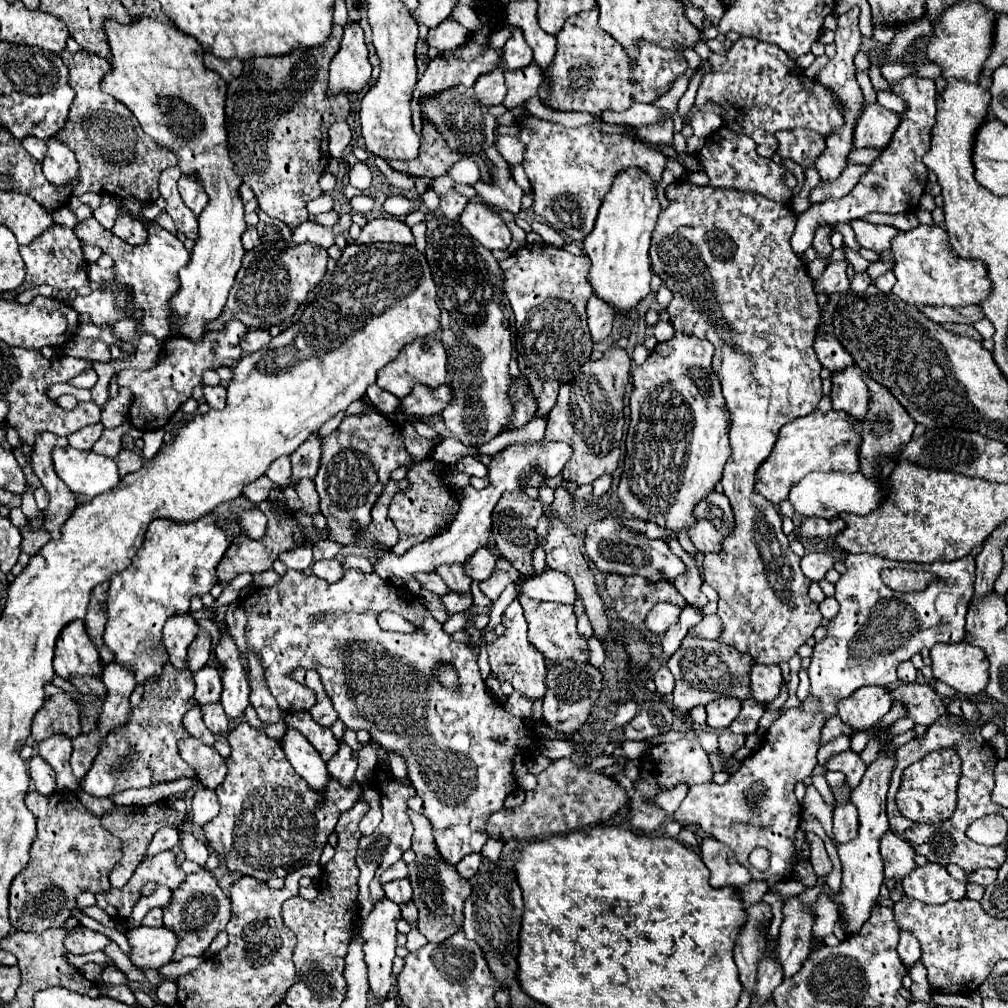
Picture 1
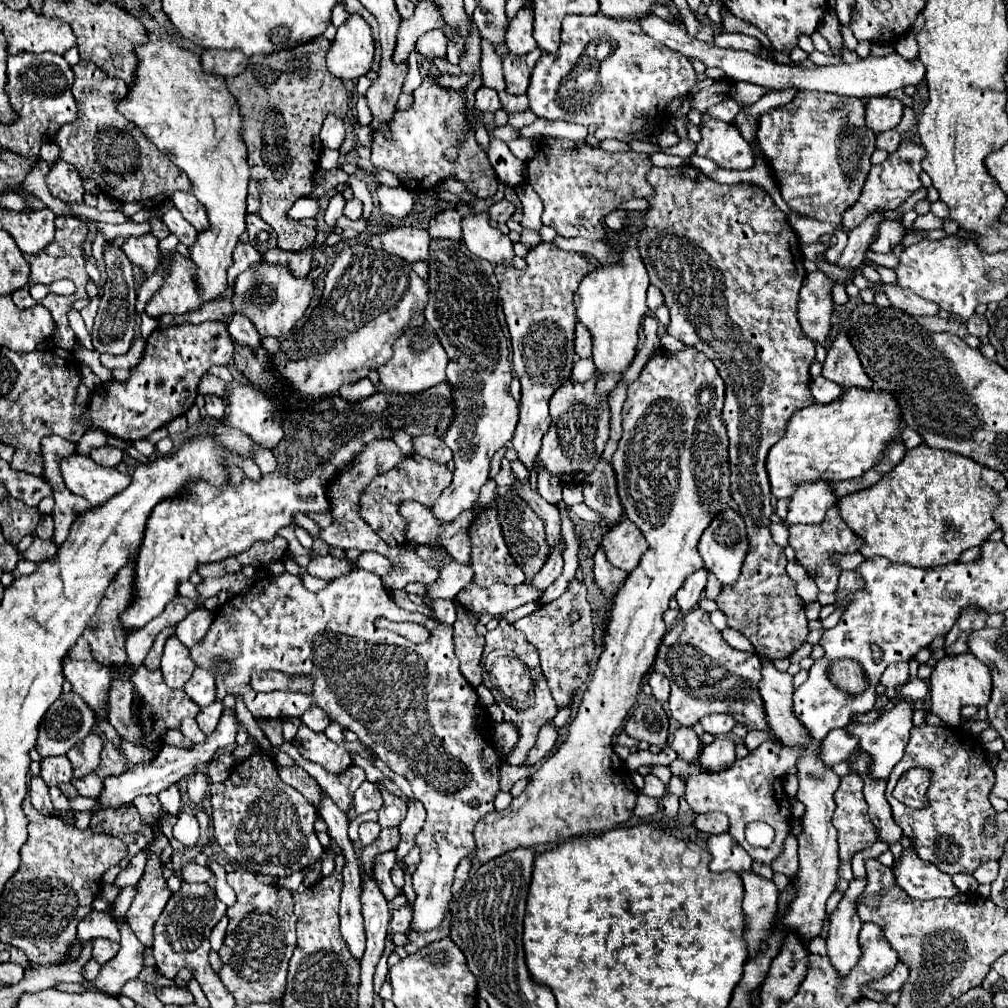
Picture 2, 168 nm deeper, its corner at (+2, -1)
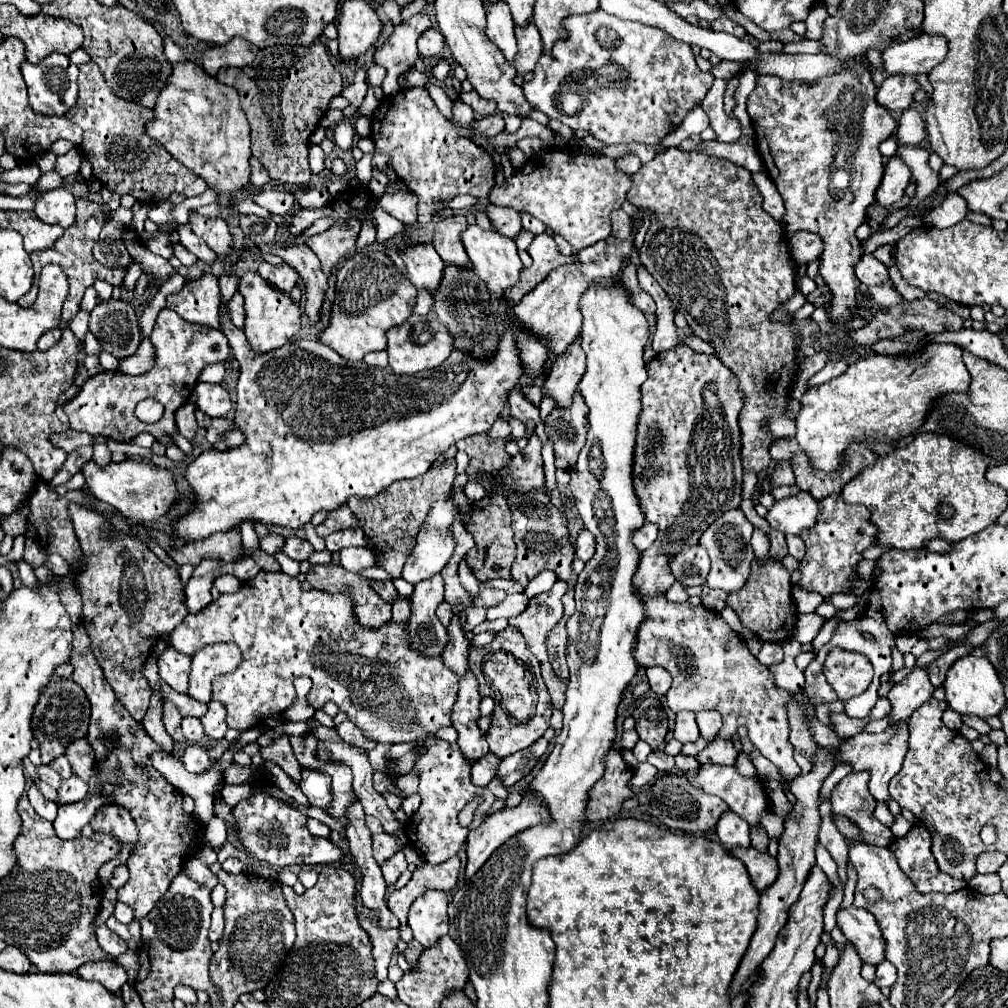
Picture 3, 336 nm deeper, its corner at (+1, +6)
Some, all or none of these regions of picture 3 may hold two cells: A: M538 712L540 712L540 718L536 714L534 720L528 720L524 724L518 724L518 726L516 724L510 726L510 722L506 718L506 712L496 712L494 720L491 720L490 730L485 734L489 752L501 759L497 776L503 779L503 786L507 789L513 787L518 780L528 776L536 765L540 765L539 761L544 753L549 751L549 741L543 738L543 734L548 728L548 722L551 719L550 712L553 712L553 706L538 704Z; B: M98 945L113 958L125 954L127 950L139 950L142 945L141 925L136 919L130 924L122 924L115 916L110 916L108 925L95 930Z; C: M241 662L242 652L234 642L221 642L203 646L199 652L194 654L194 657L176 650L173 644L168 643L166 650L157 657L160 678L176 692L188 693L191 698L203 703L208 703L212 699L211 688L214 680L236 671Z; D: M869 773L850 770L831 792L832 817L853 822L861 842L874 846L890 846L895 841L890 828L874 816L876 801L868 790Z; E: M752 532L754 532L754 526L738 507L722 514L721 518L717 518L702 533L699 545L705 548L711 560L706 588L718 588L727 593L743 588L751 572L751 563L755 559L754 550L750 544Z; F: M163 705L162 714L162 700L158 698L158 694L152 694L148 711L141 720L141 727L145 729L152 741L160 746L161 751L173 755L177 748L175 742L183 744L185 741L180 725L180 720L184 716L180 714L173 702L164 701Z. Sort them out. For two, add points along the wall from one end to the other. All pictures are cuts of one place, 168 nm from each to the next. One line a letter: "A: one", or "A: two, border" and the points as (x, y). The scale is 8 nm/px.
A: two, border (542, 737), (540, 736), (525, 748), (510, 753), (501, 759)
B: two, border (108, 925), (118, 936), (129, 948)
C: two, border (192, 656), (188, 674), (187, 692)
D: one
E: one
F: two, border (163, 714), (161, 716), (162, 725), (175, 741)

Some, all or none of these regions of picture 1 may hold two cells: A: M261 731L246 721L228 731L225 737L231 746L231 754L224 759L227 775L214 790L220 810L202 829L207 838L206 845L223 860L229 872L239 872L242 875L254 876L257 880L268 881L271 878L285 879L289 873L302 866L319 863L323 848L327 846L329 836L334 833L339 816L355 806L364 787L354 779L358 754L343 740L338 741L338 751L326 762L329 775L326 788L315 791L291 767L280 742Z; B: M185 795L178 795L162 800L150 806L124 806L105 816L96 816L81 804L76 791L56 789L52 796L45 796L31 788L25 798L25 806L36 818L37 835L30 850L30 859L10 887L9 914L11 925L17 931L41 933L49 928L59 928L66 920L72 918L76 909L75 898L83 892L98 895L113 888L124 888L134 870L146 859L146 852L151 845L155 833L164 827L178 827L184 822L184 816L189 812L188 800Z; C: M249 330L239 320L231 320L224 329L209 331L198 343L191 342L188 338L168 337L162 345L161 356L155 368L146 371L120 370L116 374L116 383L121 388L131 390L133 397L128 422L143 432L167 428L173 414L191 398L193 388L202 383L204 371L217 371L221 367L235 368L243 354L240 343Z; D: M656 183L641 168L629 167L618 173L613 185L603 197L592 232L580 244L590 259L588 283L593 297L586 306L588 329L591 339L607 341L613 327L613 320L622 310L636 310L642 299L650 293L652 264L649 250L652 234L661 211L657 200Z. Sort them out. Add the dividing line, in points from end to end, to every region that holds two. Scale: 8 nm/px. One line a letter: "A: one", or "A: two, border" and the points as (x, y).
A: two, border (329, 778), (334, 778), (345, 786), (354, 779)
B: two, border (100, 817), (100, 823), (121, 843), (121, 856), (108, 875), (112, 886)
C: one
D: two, border (593, 296), (602, 299), (617, 312)

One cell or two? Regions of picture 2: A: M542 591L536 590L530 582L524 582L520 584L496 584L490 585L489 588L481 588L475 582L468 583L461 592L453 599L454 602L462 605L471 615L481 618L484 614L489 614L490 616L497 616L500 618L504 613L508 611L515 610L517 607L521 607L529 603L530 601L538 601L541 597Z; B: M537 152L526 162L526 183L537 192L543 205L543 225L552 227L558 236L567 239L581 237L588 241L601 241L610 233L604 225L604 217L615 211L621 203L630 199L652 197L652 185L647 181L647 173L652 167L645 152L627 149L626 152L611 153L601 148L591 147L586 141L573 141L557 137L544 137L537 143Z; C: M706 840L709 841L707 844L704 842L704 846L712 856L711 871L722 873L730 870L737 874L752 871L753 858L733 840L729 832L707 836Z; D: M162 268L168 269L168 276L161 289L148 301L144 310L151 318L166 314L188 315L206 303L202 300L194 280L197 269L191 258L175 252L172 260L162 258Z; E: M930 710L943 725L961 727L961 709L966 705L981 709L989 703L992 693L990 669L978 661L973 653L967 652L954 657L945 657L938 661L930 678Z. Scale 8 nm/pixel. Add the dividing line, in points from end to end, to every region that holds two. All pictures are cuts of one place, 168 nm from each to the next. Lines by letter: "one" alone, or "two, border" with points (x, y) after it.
A: one
B: one
C: one
D: one
E: one

